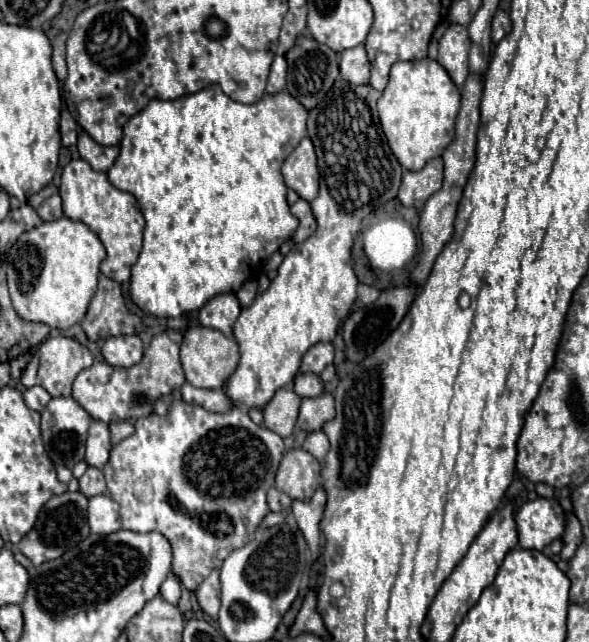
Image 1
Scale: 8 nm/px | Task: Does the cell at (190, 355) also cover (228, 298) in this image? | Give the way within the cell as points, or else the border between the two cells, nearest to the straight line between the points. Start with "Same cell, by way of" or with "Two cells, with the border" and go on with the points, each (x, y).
Two cells, with the border (196, 322), (198, 324), (201, 324), (203, 327), (217, 329), (217, 331), (223, 333), (225, 337), (229, 337), (229, 339), (234, 339)

